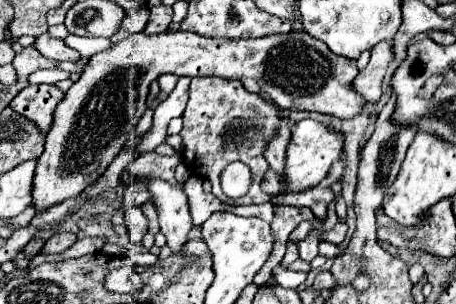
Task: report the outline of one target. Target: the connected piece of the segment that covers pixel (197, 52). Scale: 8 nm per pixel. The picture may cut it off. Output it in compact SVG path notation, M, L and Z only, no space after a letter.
M165 31L161 35L137 33L129 39L119 41L111 49L93 55L85 65L79 81L71 85L71 89L65 93L65 99L57 105L55 121L51 125L51 131L47 133L45 151L37 159L37 169L33 177L31 195L37 213L43 213L49 207L63 203L71 197L77 197L85 191L85 187L89 187L91 183L95 183L95 179L103 175L103 171L119 155L137 121L145 113L145 99L151 81L165 73L173 73L179 77L213 75L221 79L237 79L249 93L257 93L261 99L273 103L277 109L283 111L317 111L337 119L353 119L357 113L361 113L361 107L365 105L365 101L361 101L361 97L353 93L353 79L359 73L355 61L333 55L329 47L325 47L325 43L313 39L303 31L291 31L287 35L271 35L261 39L203 37L189 31Z

